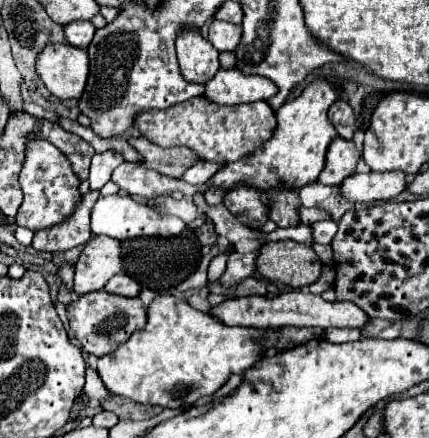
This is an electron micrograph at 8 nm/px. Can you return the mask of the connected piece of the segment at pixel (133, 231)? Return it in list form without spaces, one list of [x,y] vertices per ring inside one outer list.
[[[100,196],[96,206],[92,208],[92,234],[104,234],[116,240],[130,240],[130,238],[142,238],[142,236],[152,236],[152,238],[170,238],[180,234],[186,228],[184,220],[172,214],[158,214],[154,208],[148,204],[140,204],[132,200],[130,196]]]

